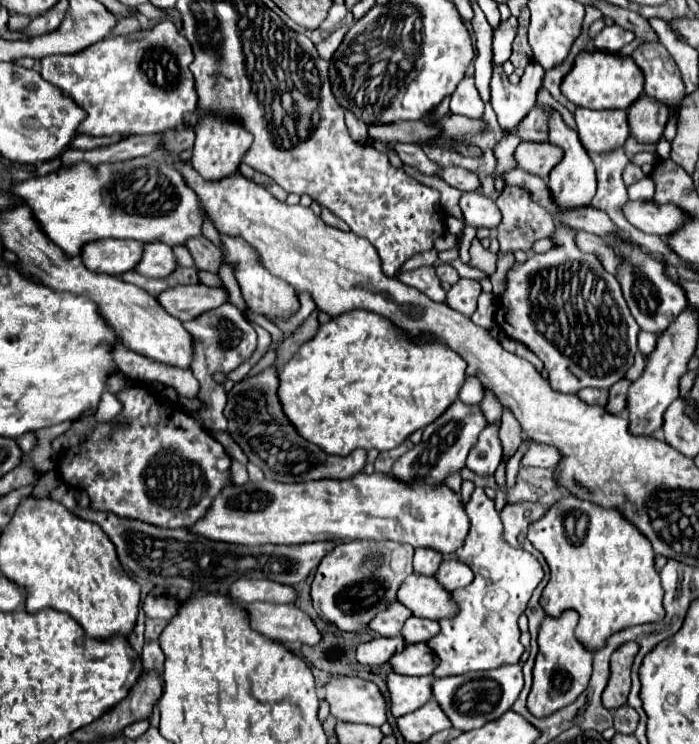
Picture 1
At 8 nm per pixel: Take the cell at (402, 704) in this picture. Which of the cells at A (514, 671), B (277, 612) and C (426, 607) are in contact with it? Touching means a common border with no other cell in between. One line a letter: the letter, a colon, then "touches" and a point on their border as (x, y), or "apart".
A: touches (431, 688)
B: apart
C: apart

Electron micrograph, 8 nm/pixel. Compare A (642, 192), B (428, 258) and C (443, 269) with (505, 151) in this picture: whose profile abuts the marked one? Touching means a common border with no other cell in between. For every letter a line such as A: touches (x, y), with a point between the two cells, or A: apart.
A: apart
B: apart
C: apart

